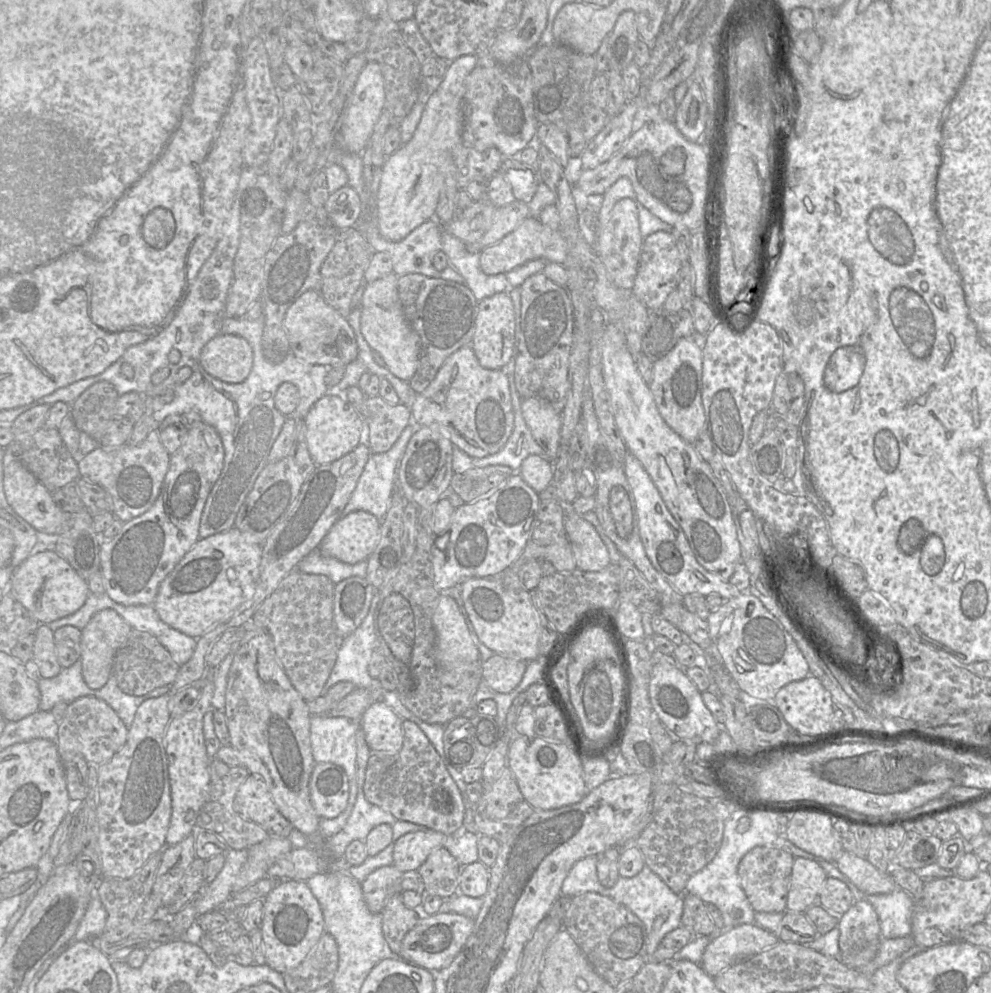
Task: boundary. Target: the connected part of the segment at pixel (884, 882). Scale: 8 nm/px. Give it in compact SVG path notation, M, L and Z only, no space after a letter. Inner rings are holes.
M843 851L835 864L859 890L868 895L888 894L896 888L894 879L888 873L880 872L866 857Z

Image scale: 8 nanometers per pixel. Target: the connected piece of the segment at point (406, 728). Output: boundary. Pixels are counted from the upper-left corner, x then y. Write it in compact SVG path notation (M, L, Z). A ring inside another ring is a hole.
M403 720L402 727L404 742L398 753L371 753L364 783L365 796L397 820L452 835L463 824L465 806L461 792L443 759L419 726L410 720Z

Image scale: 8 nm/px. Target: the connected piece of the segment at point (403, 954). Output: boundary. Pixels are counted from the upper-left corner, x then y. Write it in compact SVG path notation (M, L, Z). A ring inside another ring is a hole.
M438 912L433 916L421 918L405 935L399 955L392 953L388 947L385 958L400 957L416 966L437 972L452 963L466 943L473 926L474 919L451 912Z

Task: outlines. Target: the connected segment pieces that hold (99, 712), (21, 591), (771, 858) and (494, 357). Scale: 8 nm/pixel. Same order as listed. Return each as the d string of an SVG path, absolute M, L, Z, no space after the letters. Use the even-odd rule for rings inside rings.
M84 696L68 704L58 724L55 744L59 756L80 754L90 765L99 766L125 745L127 734L128 728L105 701L94 696Z
M55 550L32 553L13 572L11 590L40 624L49 624L78 611L90 594L88 583Z
M757 846L744 855L738 865L741 887L755 912L787 911L790 875L795 857L773 847Z
M508 292L496 293L478 301L478 312L471 346L482 367L498 370L508 364L515 343L515 328L514 307Z

